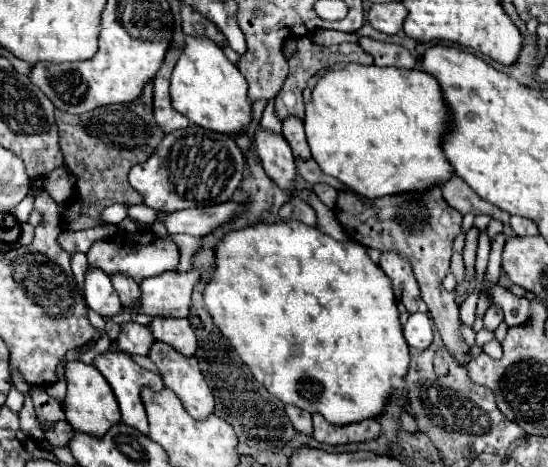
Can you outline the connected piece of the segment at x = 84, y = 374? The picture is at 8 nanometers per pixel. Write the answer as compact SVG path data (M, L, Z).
M80 361L66 363L66 381L68 381L68 393L62 403L66 421L72 425L74 431L90 433L92 437L104 437L110 427L118 425L120 421L120 409L116 405L116 397L112 397L112 387L104 377L100 377L100 371L94 365L86 365Z

